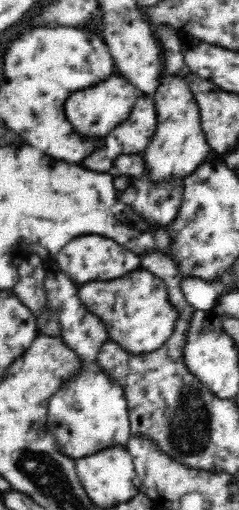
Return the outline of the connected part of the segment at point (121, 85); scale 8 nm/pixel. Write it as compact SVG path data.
M112 76L110 80L94 86L94 88L84 89L72 93L66 99L63 106L63 113L66 115L67 121L74 128L74 136L80 139L92 138L92 140L102 140L106 138L106 134L110 134L110 130L114 130L114 126L118 126L120 122L124 122L136 102L138 94L136 88L126 82L124 78L116 78Z

